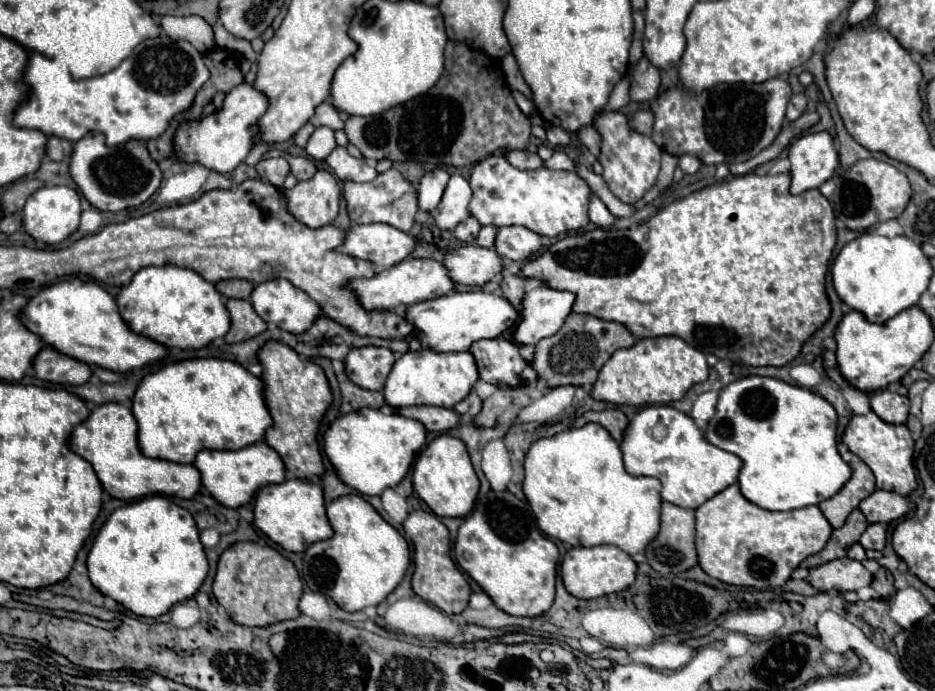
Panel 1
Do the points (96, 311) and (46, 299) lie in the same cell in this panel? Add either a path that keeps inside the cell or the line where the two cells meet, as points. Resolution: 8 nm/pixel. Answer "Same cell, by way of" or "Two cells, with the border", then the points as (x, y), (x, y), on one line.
Same cell, by way of (71, 293)

